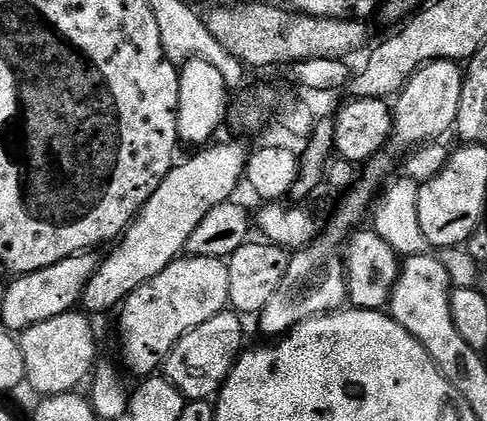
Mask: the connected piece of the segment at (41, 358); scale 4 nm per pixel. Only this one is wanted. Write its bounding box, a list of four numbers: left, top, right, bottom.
[18,312,98,396]

